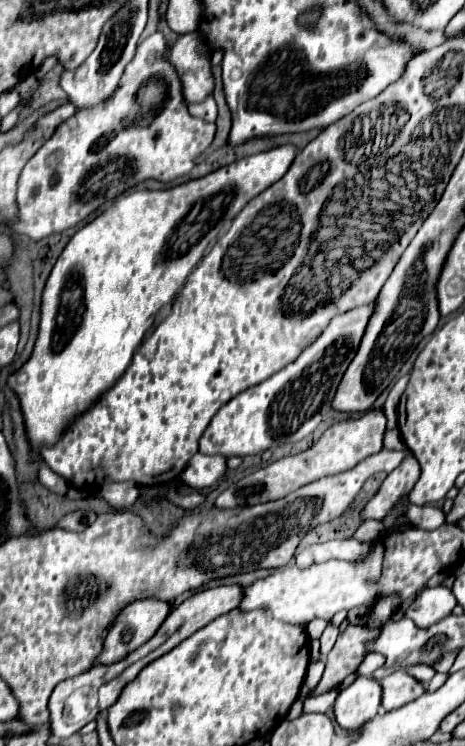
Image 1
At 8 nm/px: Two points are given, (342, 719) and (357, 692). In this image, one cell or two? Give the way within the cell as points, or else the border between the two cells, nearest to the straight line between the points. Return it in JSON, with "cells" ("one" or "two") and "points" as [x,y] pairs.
{"cells":"one","points":[[354,708]]}

